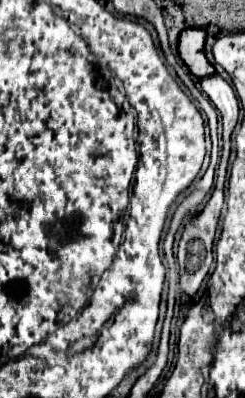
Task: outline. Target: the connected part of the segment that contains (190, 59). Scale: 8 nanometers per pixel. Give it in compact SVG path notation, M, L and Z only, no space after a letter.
M187 28L179 36L179 56L197 78L215 74L213 64L205 56L205 38L207 32L203 28Z

